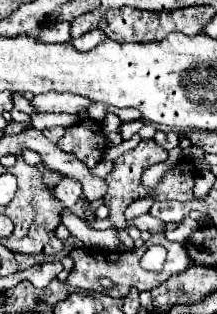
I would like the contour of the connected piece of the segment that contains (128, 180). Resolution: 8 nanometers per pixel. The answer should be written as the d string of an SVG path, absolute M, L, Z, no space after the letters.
M141 140L137 148L121 154L117 160L113 160L113 170L105 176L105 182L107 182L107 194L105 194L105 206L109 208L109 216L107 220L115 226L115 228L125 228L127 222L125 222L125 208L137 200L137 198L143 198L143 196L149 196L147 188L141 184L141 172L157 162L163 162L167 160L167 150L157 146L155 140Z

